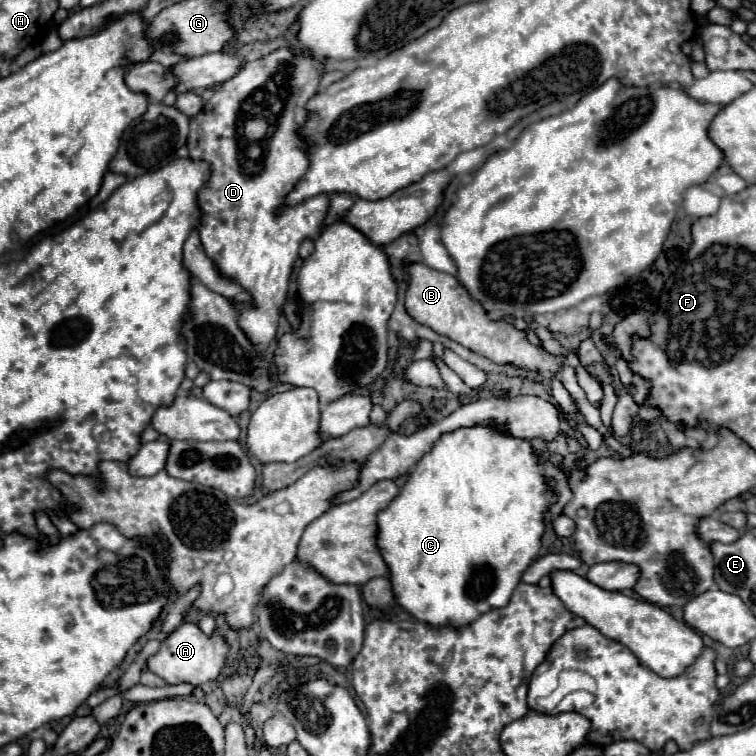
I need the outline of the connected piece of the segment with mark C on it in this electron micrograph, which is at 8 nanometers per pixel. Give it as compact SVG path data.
M475 426L475 428L459 428L457 432L451 432L447 436L441 436L433 450L429 454L425 454L419 464L415 466L415 470L409 474L407 482L403 484L399 496L377 514L377 548L389 568L389 576L391 576L391 590L395 596L395 604L399 608L403 608L405 612L409 612L417 622L429 624L435 630L441 628L465 628L471 622L475 622L481 614L497 610L497 608L505 608L515 586L521 580L523 570L537 558L539 548L541 548L541 536L545 532L545 522L543 522L543 514L545 510L555 502L555 494L549 492L545 488L545 480L537 470L539 464L539 456L531 450L527 440L519 440L519 438L511 438L505 436L501 432L495 432L495 428L487 428L487 426Z

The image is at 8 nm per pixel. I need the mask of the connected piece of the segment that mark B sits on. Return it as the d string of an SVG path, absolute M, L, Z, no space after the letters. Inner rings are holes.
M407 262L403 266L405 276L409 278L409 286L405 292L405 308L407 314L417 320L423 326L429 326L441 336L447 336L455 342L459 342L465 348L471 348L473 352L479 352L481 356L487 356L489 360L497 364L515 364L523 366L527 370L537 370L541 374L557 372L561 368L563 358L555 358L547 354L543 348L531 346L525 338L525 332L517 330L505 320L491 320L479 304L471 300L467 290L459 286L455 276L443 274L439 270L433 270L419 262Z

